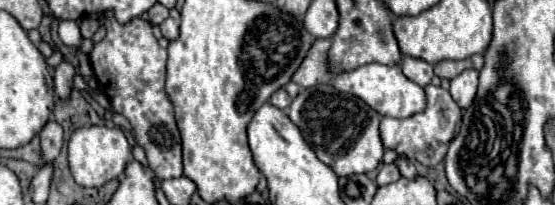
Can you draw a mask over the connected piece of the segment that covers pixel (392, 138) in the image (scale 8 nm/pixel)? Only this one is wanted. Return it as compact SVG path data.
M427 84L425 96L427 96L427 106L423 112L403 120L389 116L381 118L381 140L385 148L397 150L399 156L409 158L411 162L415 160L423 166L437 166L443 160L447 146L455 136L455 126L459 126L462 121L462 110L455 104L451 94L441 86Z

